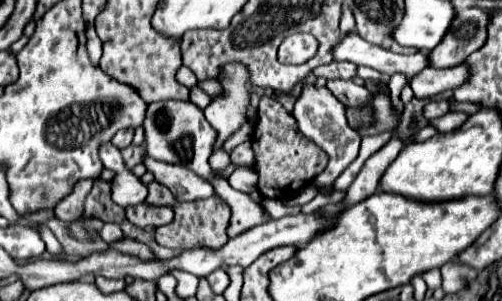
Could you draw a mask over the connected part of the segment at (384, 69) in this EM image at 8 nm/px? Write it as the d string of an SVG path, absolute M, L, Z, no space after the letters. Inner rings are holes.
M357 31L343 35L341 41L337 45L333 45L333 57L337 61L351 61L355 65L373 67L385 75L393 75L393 73L401 71L409 79L427 67L427 57L423 53L397 55L397 53L391 53L377 45L365 43Z

